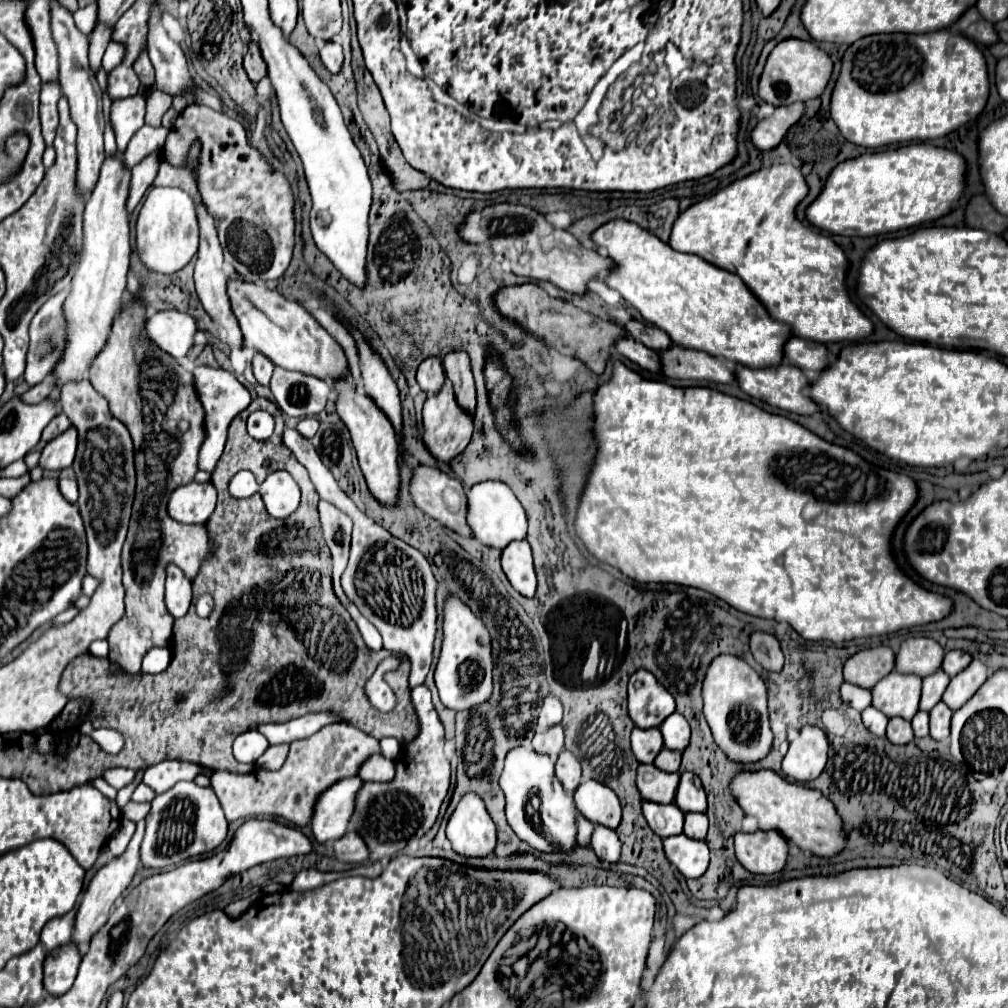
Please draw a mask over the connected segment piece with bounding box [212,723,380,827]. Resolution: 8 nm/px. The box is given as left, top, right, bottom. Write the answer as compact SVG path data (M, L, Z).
M344 723L326 725L312 737L292 741L290 755L280 771L254 769L248 775L236 775L228 771L214 771L212 789L220 799L226 819L232 823L236 819L250 817L282 817L296 827L308 825L310 807L316 801L316 793L328 789L334 781L352 777L358 771L358 765L372 753L380 753L380 745L374 737L368 737L360 729L354 729Z

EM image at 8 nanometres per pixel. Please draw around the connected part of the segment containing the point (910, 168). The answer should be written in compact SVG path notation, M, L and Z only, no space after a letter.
M928 143L904 145L904 147L876 151L876 153L862 153L860 157L838 163L828 173L820 195L806 207L804 215L814 227L834 235L846 235L846 237L854 237L854 235L868 237L868 235L880 235L880 233L914 227L924 221L938 219L952 209L952 203L958 201L962 193L964 171L966 171L966 165L962 155L942 147L928 145Z

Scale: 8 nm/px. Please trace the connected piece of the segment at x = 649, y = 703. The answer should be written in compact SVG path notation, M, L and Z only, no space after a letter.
M640 669L628 681L628 713L640 729L658 727L670 713L674 713L674 697L650 671Z

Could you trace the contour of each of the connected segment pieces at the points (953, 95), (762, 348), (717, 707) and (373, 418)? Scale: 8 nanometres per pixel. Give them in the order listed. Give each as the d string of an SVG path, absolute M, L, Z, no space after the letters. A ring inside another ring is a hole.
M932 31L932 33L918 33L918 35L912 35L912 33L882 33L882 35L868 35L868 37L862 37L858 39L856 43L852 43L848 47L848 51L844 53L842 57L842 71L836 79L836 85L832 89L832 97L830 97L830 117L832 121L836 123L836 127L840 129L840 133L856 143L856 145L862 145L862 147L884 147L884 145L890 145L890 143L902 143L902 141L928 141L928 139L936 139L936 137L944 137L948 135L950 131L958 129L960 125L964 125L966 121L974 119L980 115L980 111L984 109L986 105L986 99L988 99L988 89L990 89L990 83L988 83L988 71L986 71L986 59L984 55L980 53L980 49L976 47L974 41L970 41L968 37L962 37L960 33L950 33L950 31Z
M624 219L600 225L592 233L592 241L604 247L614 263L604 283L634 305L648 323L668 333L676 345L722 355L746 367L780 365L784 341L792 333L786 325L766 317L766 309L758 305L758 299L742 285L740 277L696 255L680 253L650 231Z
M736 655L714 657L702 681L702 699L704 717L712 735L730 759L754 763L768 755L772 747L772 731L766 711L766 685L744 659Z
M350 375L340 377L338 381L332 383L334 391L336 391L336 411L338 417L342 419L342 423L348 427L350 437L352 437L352 445L356 449L358 455L358 465L366 477L368 489L372 491L372 495L386 505L394 505L396 503L396 491L398 491L398 439L396 439L396 431L392 427L392 423L384 417L382 409L364 393L360 393Z

